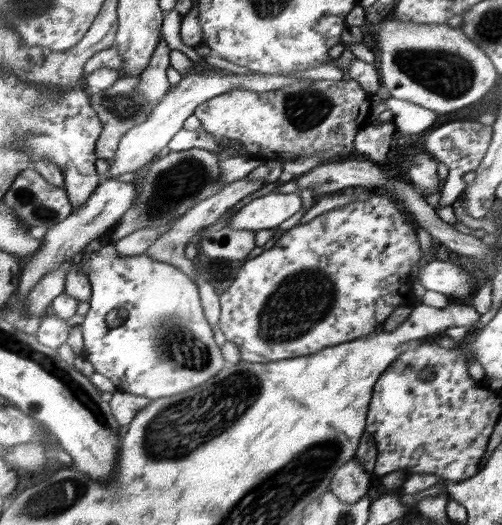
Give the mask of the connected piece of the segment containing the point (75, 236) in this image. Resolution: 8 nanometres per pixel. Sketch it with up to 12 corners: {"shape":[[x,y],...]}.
{"shape":[[101,180],[50,227],[23,270],[18,297],[113,230],[136,182]]}

